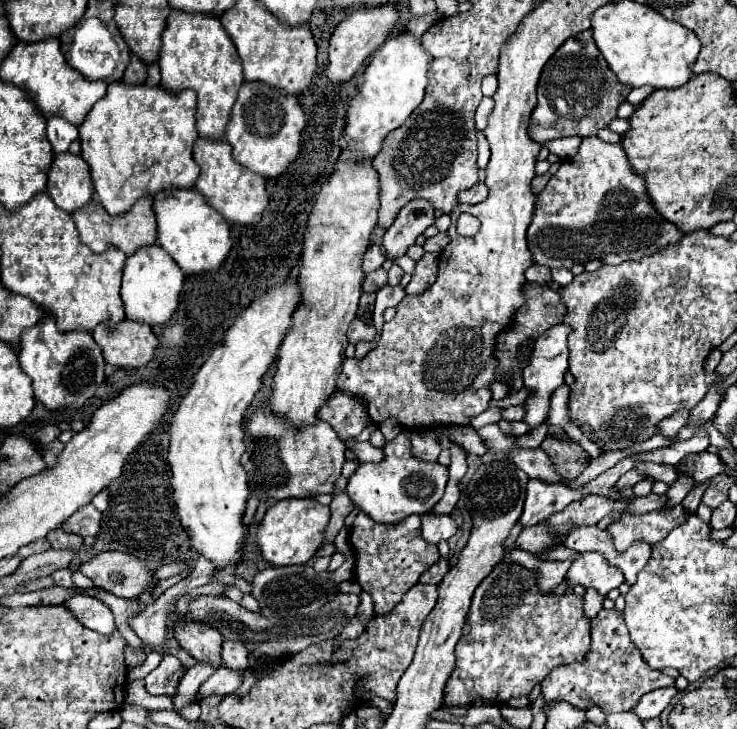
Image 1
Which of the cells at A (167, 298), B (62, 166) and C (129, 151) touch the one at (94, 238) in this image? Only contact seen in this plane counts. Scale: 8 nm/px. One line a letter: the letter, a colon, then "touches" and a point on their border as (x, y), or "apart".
A: touches (141, 248)
B: touches (83, 205)
C: touches (124, 212)

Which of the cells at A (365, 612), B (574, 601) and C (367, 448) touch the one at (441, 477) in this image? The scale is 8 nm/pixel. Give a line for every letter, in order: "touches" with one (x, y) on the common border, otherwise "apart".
A: apart
B: apart
C: touches (375, 461)

